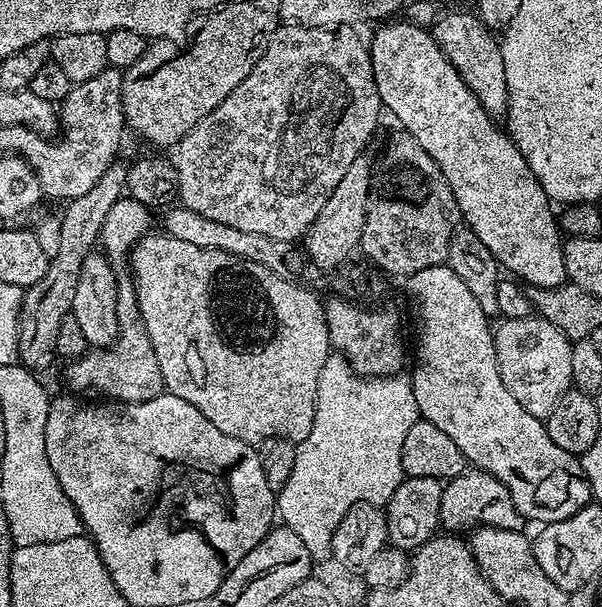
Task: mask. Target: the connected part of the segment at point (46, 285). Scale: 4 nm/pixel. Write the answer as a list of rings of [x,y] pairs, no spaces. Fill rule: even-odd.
[[[112,166],[93,186],[93,190],[81,194],[81,198],[66,201],[64,212],[61,212],[61,243],[57,254],[49,257],[47,269],[41,282],[37,282],[23,293],[21,314],[19,315],[19,359],[32,370],[47,368],[57,360],[55,347],[57,333],[65,314],[71,312],[73,297],[77,291],[77,282],[81,275],[81,265],[90,252],[96,251],[100,243],[99,235],[105,222],[105,214],[121,199],[121,172]]]

